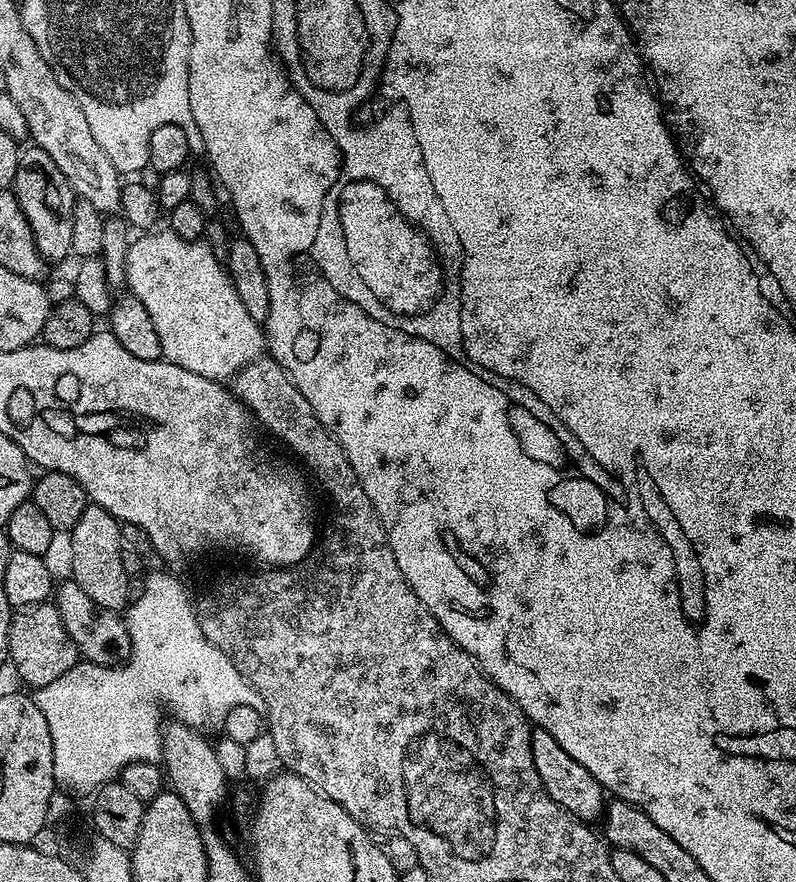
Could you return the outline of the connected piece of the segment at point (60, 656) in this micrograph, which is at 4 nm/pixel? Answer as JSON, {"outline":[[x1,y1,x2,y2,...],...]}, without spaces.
{"outline":[[45,602,35,604,29,608,21,608,13,615,8,631,8,655,11,667,16,667,16,672,20,675,20,680,29,689,45,688,54,682,54,678,62,678,66,670,70,670,81,659,80,652,74,646,74,638,66,634,66,626,62,626,62,614,58,614,55,603]]}

